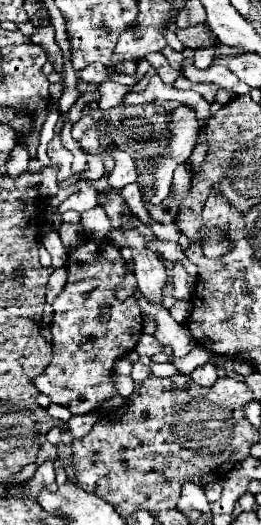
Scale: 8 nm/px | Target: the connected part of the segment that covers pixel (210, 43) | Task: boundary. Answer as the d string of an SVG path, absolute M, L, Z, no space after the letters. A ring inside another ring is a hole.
M196 24L196 26L184 28L184 30L176 30L176 36L186 48L216 50L216 38L214 38L214 34L210 34L210 26L206 26L206 24Z

